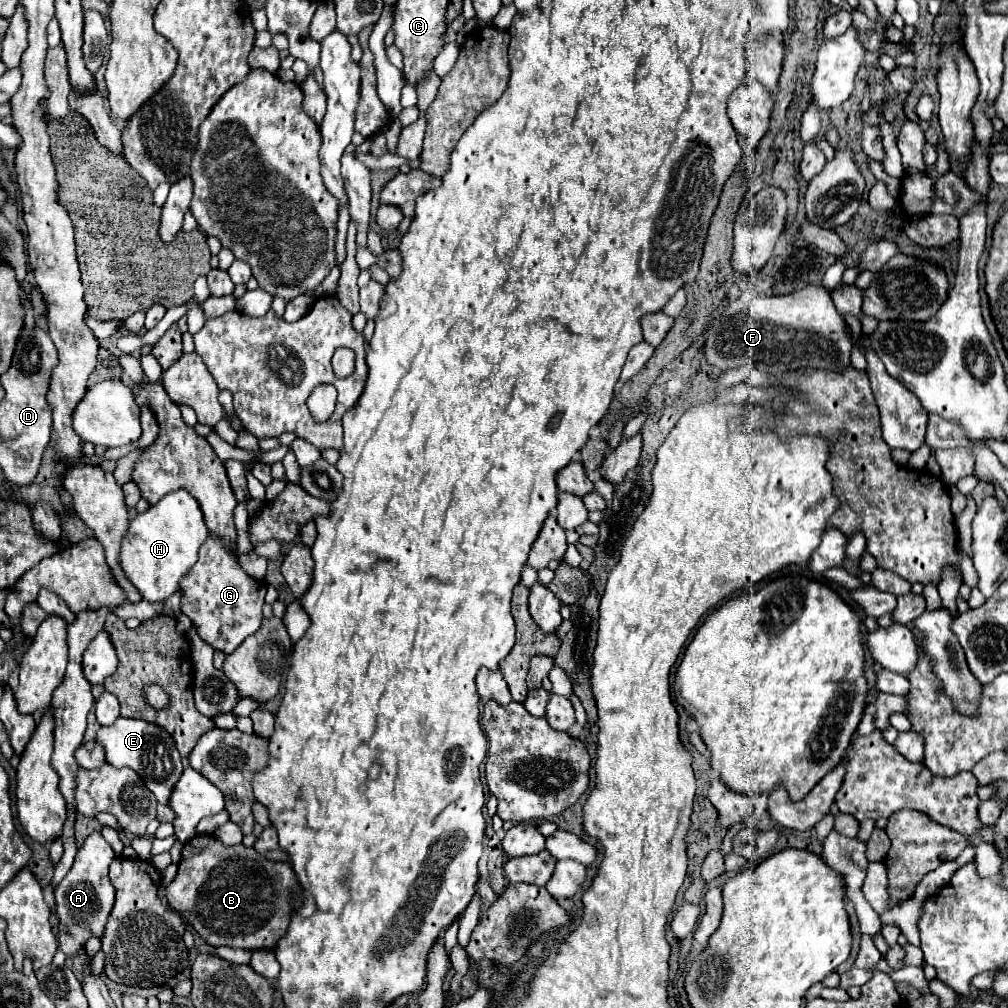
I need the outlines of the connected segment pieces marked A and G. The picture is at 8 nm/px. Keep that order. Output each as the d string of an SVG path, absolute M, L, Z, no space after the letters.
M91 833L81 849L77 851L75 863L65 875L65 879L55 889L55 905L61 919L59 925L59 943L65 955L77 955L81 947L87 943L89 935L103 935L107 917L111 913L115 901L115 889L109 881L109 865L115 859L111 845L103 839L101 833Z
M209 535L199 551L199 559L185 579L179 581L181 613L187 615L205 643L211 643L215 651L229 655L249 635L261 627L261 607L265 597L265 583L249 577L237 561L237 547L223 547L219 537Z

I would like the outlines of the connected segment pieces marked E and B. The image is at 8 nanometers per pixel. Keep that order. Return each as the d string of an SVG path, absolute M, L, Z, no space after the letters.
M119 717L113 725L101 727L95 735L95 741L103 747L105 761L109 765L131 767L145 781L145 785L151 789L151 793L157 797L159 803L165 805L169 803L173 785L179 781L183 773L183 765L181 765L181 755L175 749L175 741L171 739L171 735L167 735L167 731L141 719Z
M195 835L185 843L177 877L165 889L167 889L169 907L179 911L187 919L187 923L209 945L227 945L227 947L255 951L255 949L273 949L277 941L285 935L287 923L293 913L291 887L295 891L295 885L297 885L297 879L289 863L269 861L263 855L255 853L253 847L243 847L243 845L225 847L211 835Z

